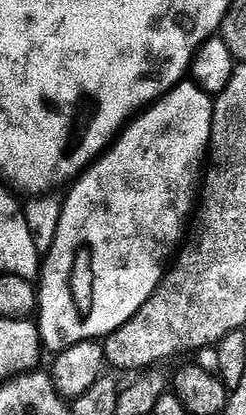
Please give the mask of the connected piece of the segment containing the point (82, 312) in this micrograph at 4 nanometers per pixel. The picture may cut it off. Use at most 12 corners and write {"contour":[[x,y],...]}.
{"contour":[[183,80],[73,182],[51,354],[105,338],[184,237],[214,103]]}

